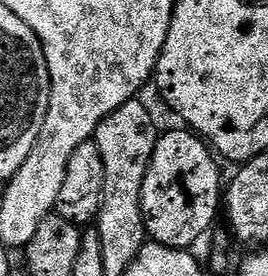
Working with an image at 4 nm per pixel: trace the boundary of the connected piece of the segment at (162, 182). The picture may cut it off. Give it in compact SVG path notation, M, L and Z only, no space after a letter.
M178 127L172 133L164 132L159 138L159 142L155 145L155 150L151 156L151 162L147 168L145 175L145 183L143 184L143 194L141 195L141 203L143 204L143 222L147 228L147 236L154 244L164 245L170 249L186 249L192 248L191 244L194 241L199 241L211 229L211 224L215 221L215 216L220 216L221 213L221 181L219 185L219 165L216 154L209 148L208 142L204 141L202 137L196 135L194 132L188 131L186 128Z

